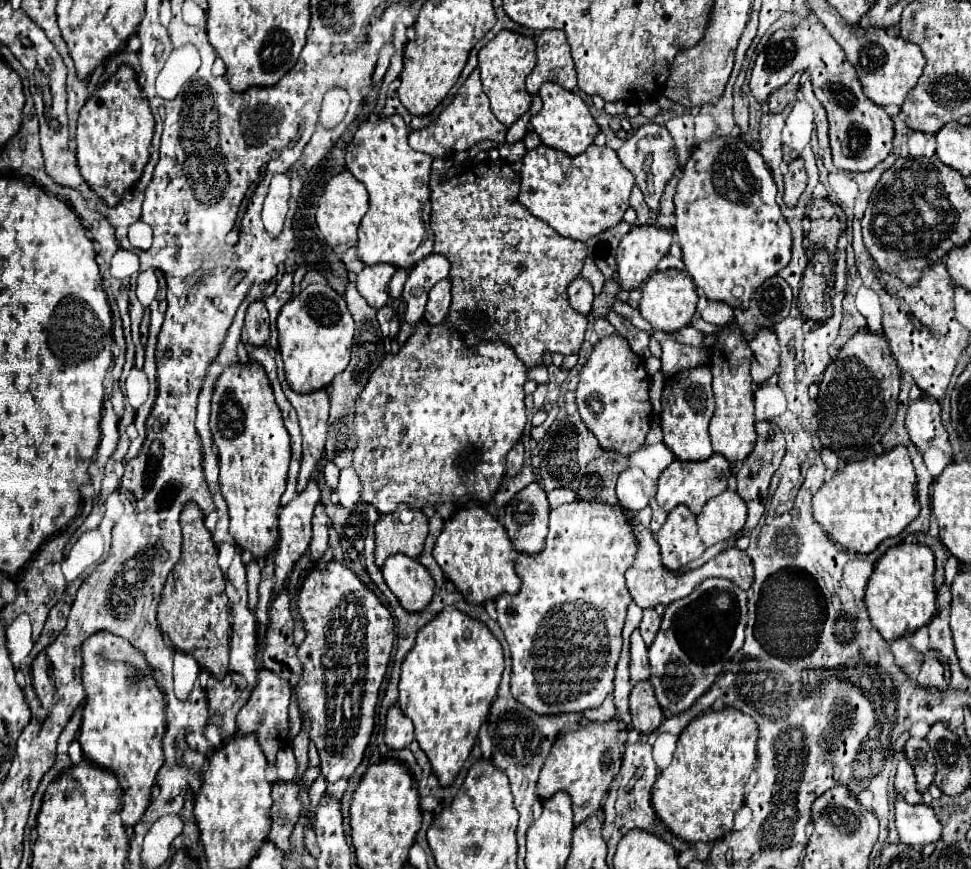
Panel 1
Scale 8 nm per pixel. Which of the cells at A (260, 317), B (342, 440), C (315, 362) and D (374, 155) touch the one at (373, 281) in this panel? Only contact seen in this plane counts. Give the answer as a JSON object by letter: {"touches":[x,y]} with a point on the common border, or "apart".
{"A":"apart","B":{"touches":[362,296]},"C":"apart","D":{"touches":[381,263]}}

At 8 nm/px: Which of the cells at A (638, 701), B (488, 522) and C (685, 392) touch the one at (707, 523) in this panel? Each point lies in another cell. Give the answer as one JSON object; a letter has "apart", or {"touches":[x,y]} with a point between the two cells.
{"A":"apart","B":"apart","C":"apart"}

